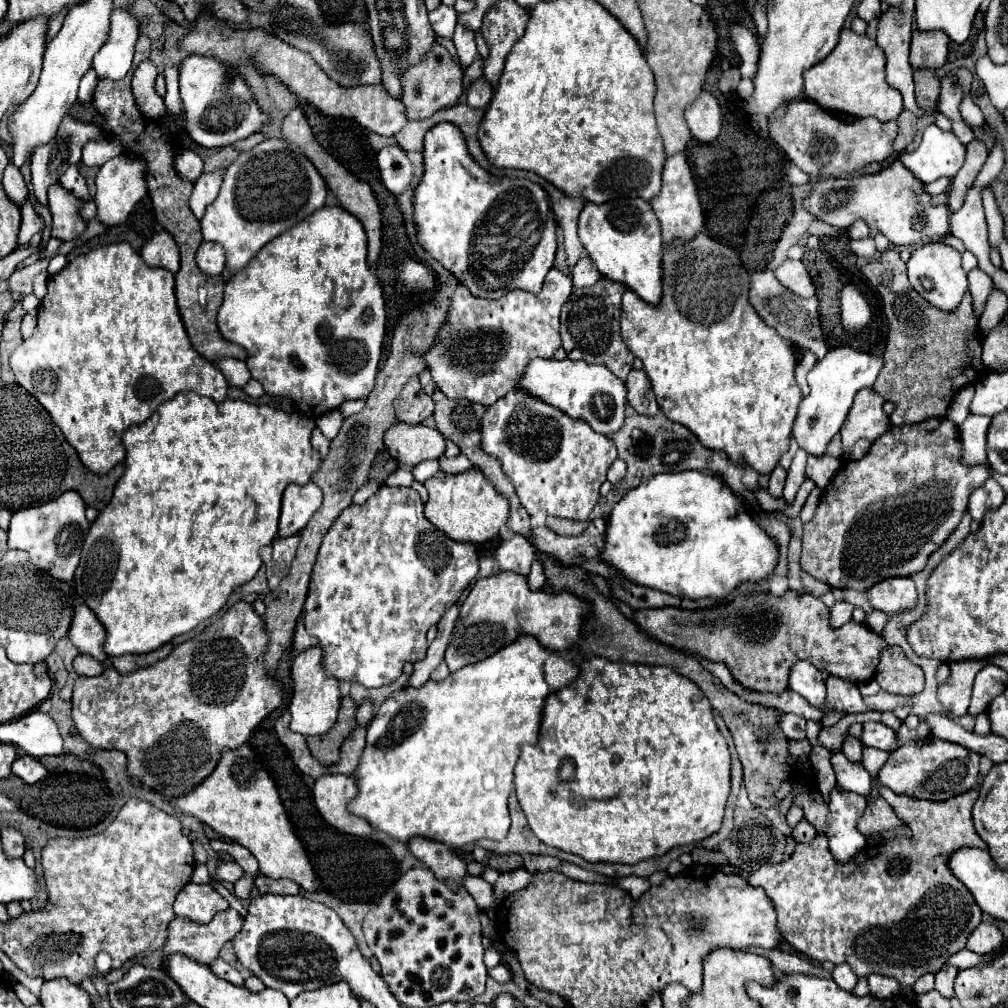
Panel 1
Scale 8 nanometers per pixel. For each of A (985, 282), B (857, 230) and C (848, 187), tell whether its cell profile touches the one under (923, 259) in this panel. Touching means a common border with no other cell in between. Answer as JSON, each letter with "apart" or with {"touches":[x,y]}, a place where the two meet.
{"A":{"touches":[967,282]},"B":"apart","C":{"touches":[933,241]}}

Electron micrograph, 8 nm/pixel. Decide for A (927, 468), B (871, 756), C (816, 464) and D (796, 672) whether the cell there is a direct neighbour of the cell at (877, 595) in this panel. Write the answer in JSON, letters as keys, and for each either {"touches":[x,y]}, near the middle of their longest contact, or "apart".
{"A":{"touches":[886,578]},"B":"apart","C":"apart","D":"apart"}

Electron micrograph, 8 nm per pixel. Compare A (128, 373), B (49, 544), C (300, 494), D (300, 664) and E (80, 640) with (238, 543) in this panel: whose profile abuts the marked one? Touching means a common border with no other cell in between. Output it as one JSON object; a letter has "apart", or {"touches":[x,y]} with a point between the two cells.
{"A":{"touches":[159,407]},"B":{"touches":[81,553]},"C":{"touches":[281,499]},"D":"apart","E":{"touches":[97,620]}}

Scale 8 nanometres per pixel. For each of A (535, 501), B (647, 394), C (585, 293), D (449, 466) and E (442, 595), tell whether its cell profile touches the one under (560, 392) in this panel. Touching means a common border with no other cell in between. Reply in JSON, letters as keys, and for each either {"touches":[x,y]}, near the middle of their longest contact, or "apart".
{"A":{"touches":[561,410]},"B":{"touches":[627,392]},"C":{"touches":[599,364]},"D":"apart","E":"apart"}

